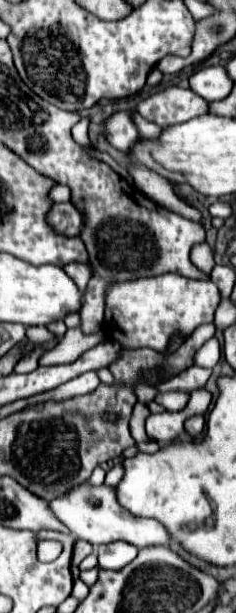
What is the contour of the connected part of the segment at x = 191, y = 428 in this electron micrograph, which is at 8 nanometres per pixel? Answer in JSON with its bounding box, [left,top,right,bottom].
[186,414,204,438]

